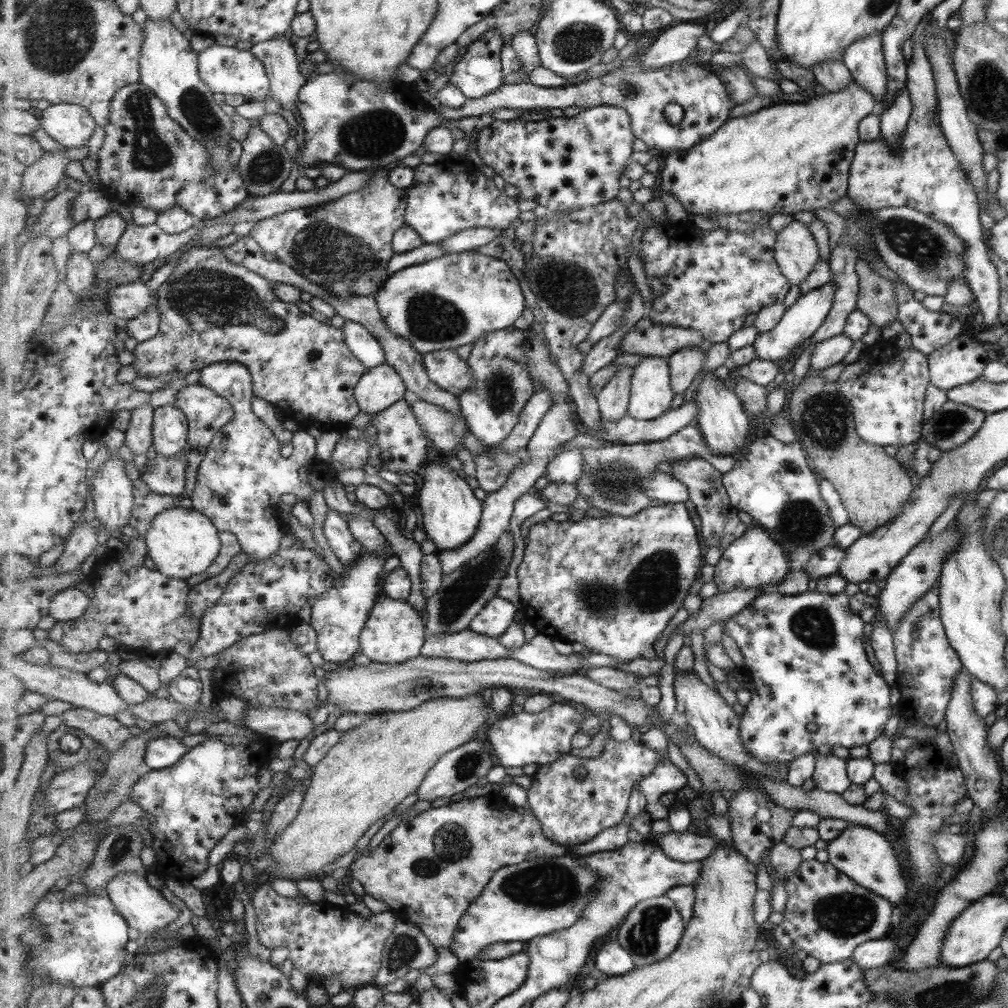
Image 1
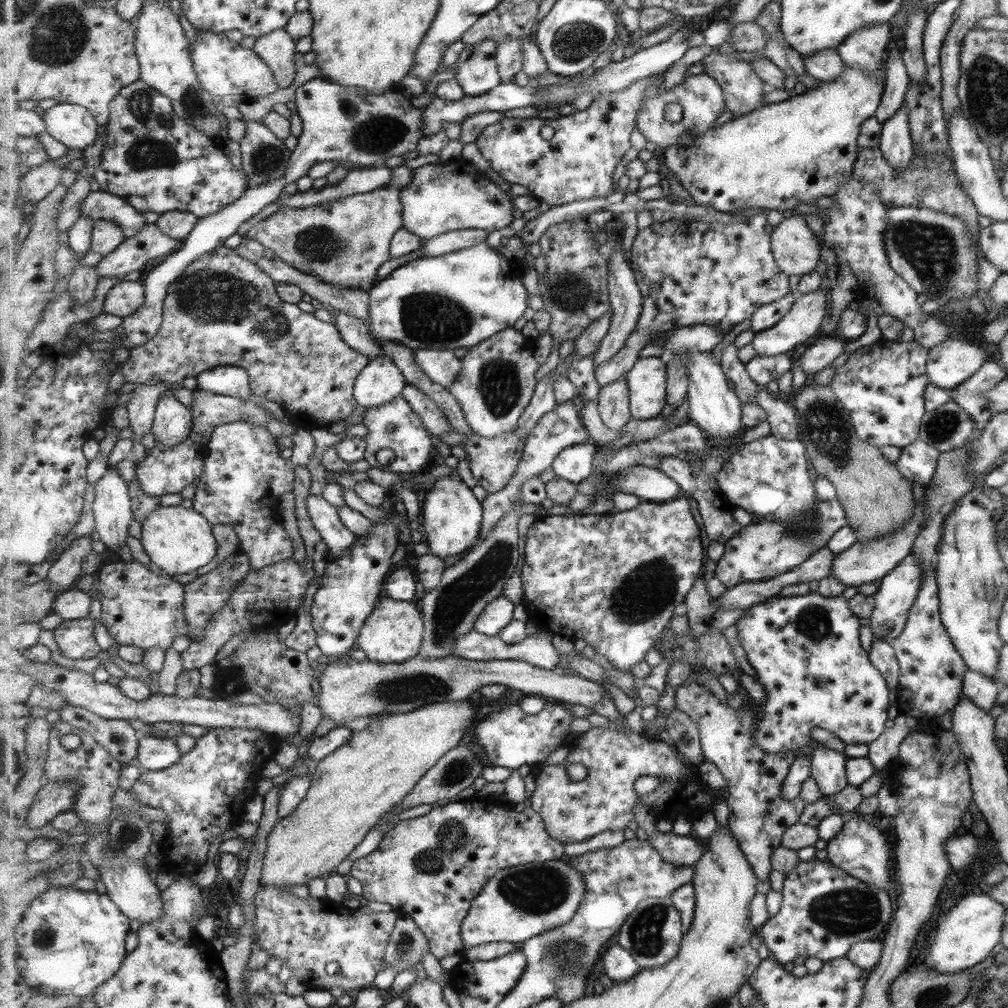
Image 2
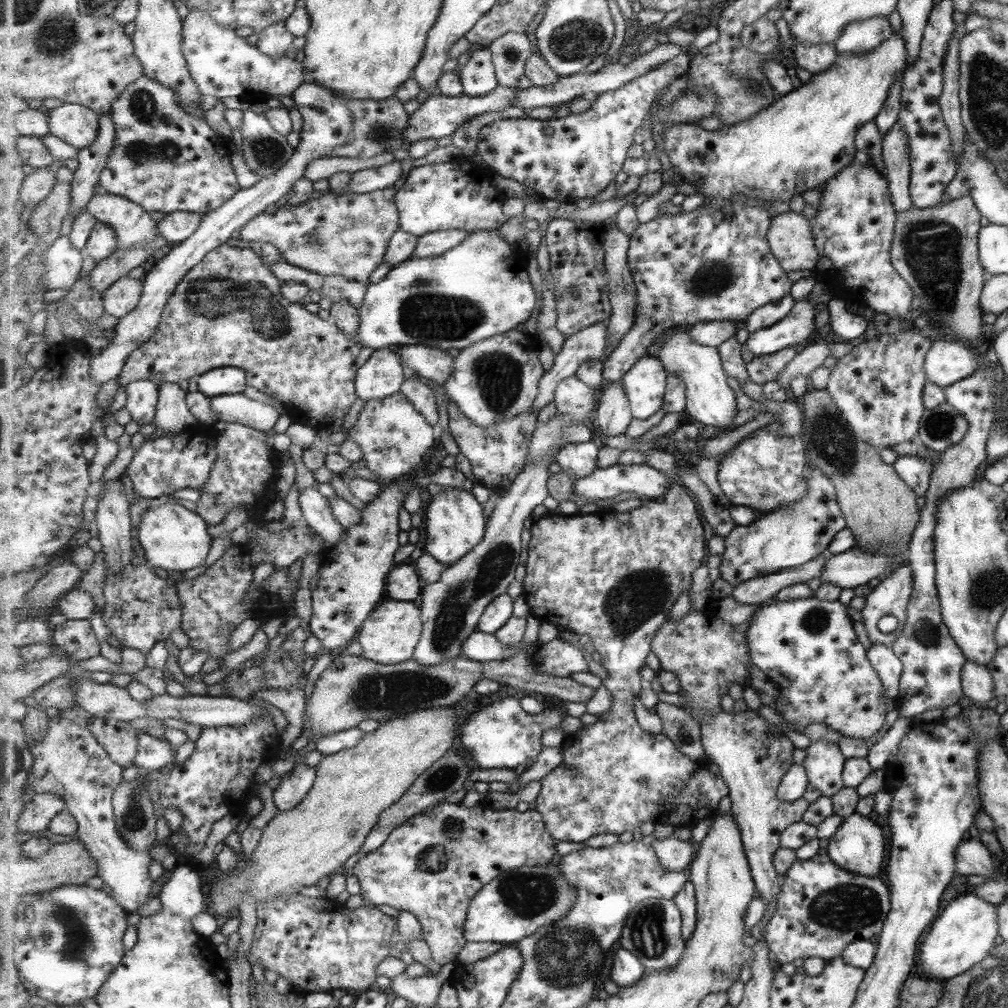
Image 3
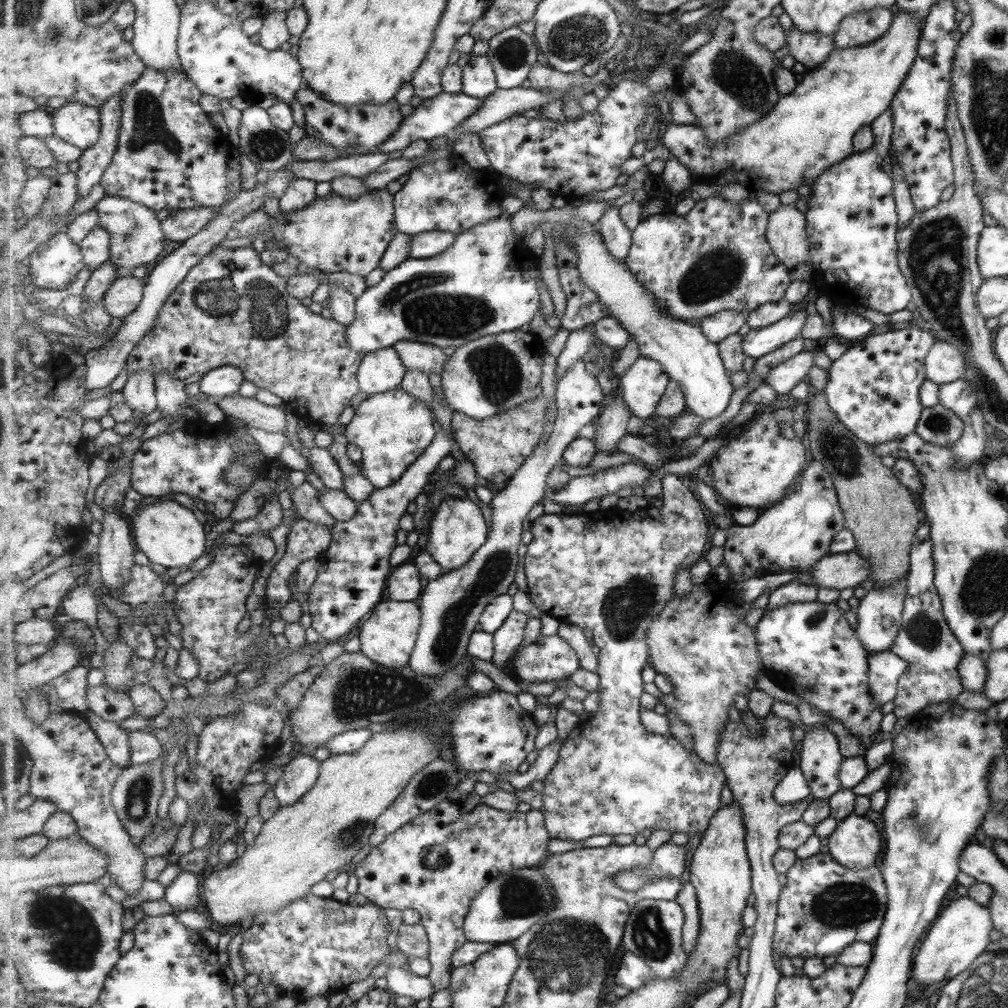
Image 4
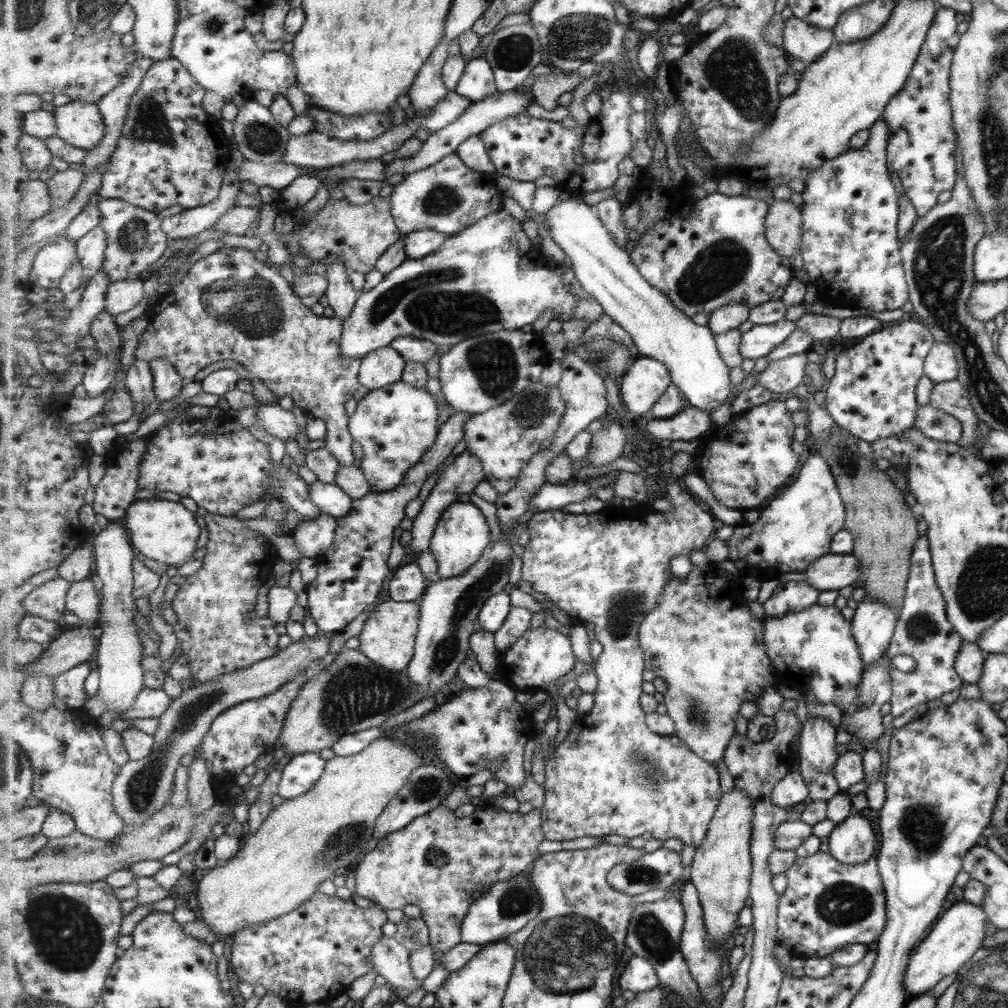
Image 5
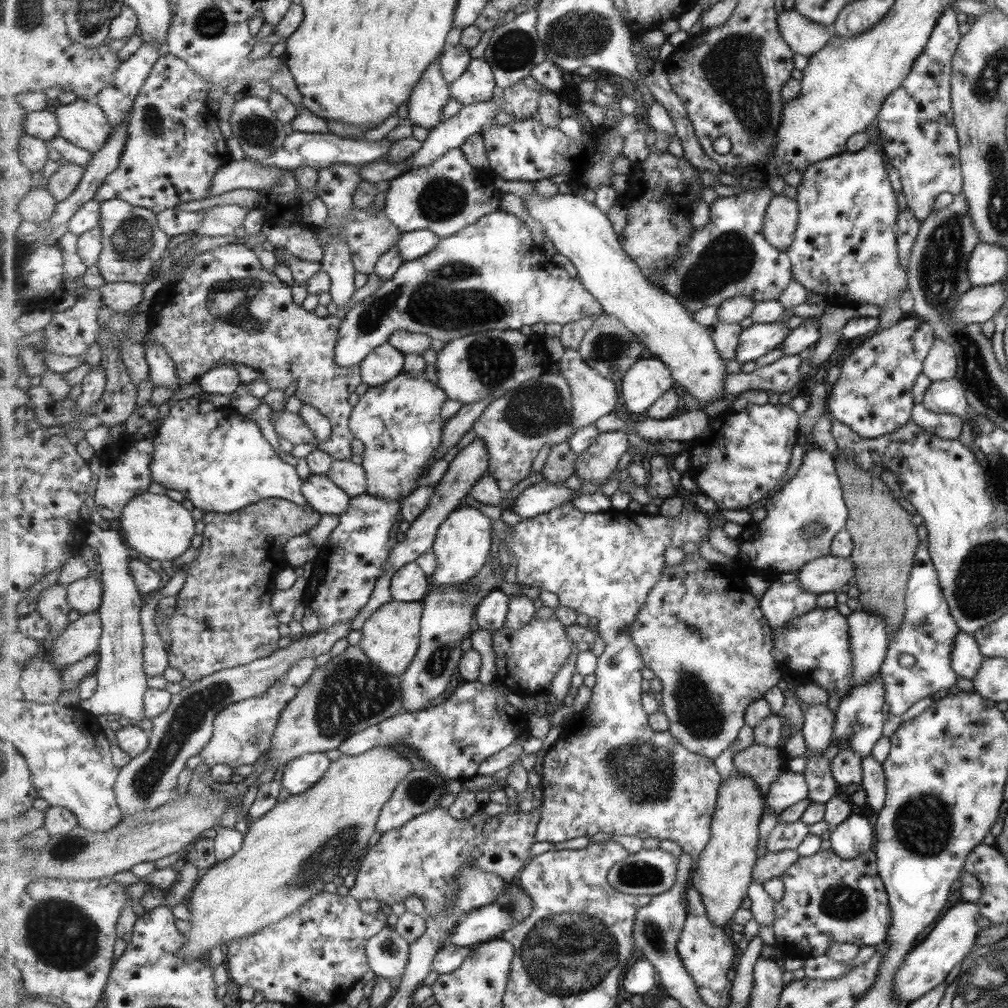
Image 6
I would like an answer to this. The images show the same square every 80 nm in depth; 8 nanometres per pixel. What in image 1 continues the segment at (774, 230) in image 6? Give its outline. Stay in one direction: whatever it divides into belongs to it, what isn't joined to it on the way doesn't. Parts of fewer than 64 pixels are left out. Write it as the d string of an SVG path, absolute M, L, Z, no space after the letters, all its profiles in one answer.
M796 220L779 232L775 252L781 272L793 286L808 280L809 273L819 260L809 228Z

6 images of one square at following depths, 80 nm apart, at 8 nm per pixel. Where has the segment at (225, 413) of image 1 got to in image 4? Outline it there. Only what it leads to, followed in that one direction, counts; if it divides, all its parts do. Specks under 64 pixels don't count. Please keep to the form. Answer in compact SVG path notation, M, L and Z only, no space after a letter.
M238 393L218 400L217 404L229 417L241 420L247 427L267 433L282 433L286 429L287 414L282 406L267 406L253 398L241 398Z

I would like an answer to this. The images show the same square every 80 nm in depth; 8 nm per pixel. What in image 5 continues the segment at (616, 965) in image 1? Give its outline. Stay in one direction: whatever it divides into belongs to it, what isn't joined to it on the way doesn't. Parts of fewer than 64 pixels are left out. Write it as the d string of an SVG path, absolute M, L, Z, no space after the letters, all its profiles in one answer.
M631 955L628 967L621 973L618 984L622 991L631 991L638 995L658 987L661 981L650 960Z

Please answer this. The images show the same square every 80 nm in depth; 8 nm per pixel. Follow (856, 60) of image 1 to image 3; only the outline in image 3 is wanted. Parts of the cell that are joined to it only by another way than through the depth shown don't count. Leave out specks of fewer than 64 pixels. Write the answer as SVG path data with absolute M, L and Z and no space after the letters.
M883 16L855 21L834 41L834 47L838 54L866 54L889 39L891 32L889 22Z

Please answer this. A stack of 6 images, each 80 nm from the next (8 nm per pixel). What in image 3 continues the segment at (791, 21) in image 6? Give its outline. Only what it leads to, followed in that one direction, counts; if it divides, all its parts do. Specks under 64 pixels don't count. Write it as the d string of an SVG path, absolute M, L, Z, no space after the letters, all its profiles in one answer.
M795 43L794 55L798 66L809 71L812 75L819 74L835 62L836 48L834 43L800 44Z

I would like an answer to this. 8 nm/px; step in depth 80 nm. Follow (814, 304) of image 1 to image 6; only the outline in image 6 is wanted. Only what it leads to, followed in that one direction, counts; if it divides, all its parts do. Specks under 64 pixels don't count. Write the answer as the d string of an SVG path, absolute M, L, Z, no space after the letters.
M782 320L771 324L753 323L742 332L736 360L743 365L767 356L784 342L790 331Z

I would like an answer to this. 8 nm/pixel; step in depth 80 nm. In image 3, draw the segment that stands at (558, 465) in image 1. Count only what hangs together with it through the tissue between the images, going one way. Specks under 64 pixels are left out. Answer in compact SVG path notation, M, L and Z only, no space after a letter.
M595 442L569 444L556 454L556 462L561 466L561 472L567 472L575 481L591 476L597 470L599 449Z

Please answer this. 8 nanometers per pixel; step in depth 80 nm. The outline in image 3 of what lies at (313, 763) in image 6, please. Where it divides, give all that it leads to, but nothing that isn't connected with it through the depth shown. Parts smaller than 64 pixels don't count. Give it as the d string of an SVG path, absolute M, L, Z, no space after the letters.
M297 764L273 792L274 804L279 811L293 810L311 792L316 781L315 767Z

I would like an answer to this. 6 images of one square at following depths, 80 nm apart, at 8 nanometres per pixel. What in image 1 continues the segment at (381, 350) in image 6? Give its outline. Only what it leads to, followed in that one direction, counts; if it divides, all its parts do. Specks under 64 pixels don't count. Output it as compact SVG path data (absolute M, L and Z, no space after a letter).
M387 362L366 370L356 389L357 404L367 415L375 416L405 398L407 388L401 374Z

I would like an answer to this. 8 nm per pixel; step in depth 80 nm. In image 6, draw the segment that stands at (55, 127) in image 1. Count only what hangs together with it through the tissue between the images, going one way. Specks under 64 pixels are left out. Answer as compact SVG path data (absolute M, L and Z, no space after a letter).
M78 98L60 105L54 113L58 116L60 135L89 152L99 152L113 132L108 116L92 100Z

